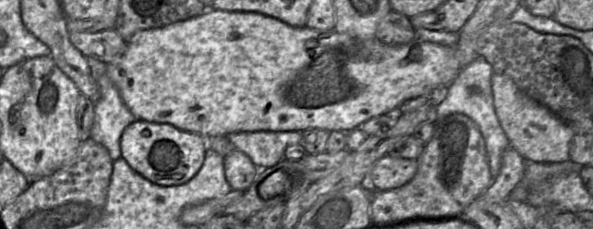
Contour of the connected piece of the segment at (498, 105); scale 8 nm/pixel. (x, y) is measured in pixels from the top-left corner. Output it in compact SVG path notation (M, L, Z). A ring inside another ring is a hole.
M493 73L491 78L496 115L511 147L525 160L556 163L570 159L572 129L547 107L525 94L508 76Z

